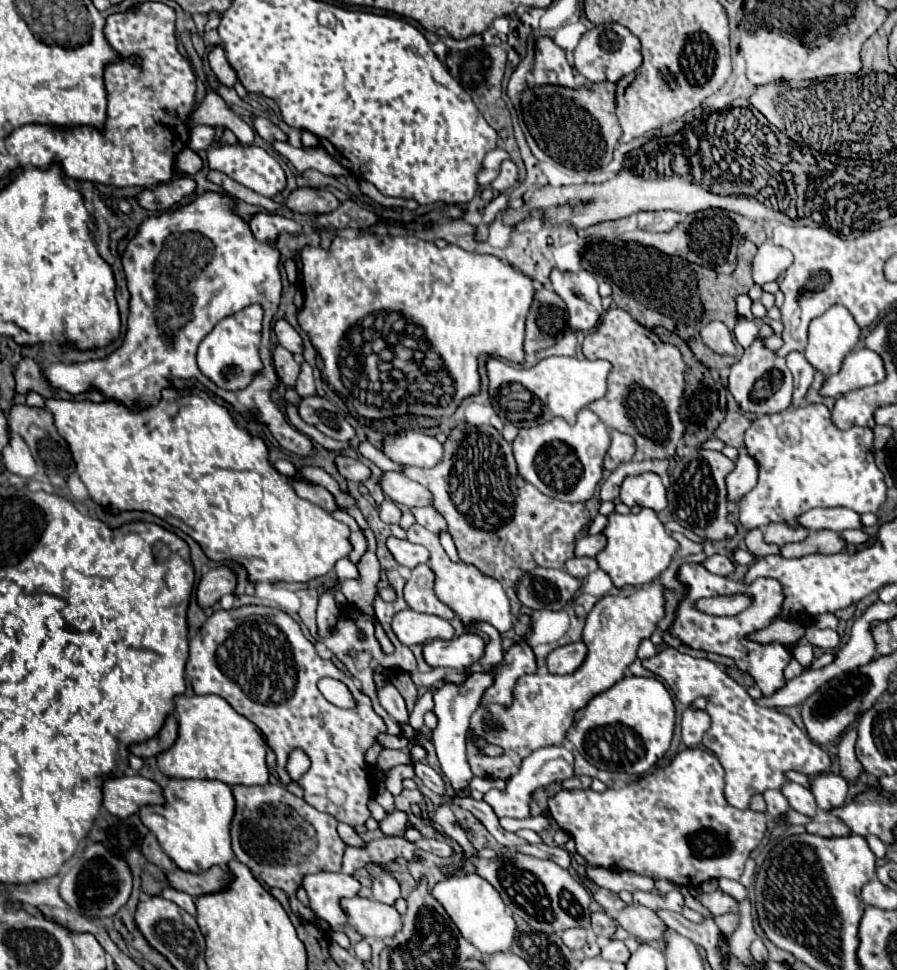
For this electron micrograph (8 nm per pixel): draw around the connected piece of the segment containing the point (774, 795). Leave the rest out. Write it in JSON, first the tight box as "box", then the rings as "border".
{"box":[764,790,790,818],"border":[[[766,790],[764,792],[764,800],[766,800],[766,806],[768,806],[766,814],[770,818],[778,818],[780,814],[784,814],[784,812],[790,810],[786,796],[782,792],[778,792],[778,790]]]}

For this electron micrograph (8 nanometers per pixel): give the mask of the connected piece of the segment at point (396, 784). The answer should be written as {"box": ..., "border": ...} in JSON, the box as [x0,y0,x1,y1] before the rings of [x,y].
{"box":[386,764,414,796],"border":[[[412,764],[410,766],[394,766],[386,772],[386,789],[392,793],[393,796],[399,795],[403,791],[402,780],[406,778],[412,778],[414,776],[414,770],[412,770]]]}

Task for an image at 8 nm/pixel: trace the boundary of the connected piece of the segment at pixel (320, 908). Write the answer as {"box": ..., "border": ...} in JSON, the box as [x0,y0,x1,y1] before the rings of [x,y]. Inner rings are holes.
{"box":[304,872,360,930],"border":[[[318,872],[304,878],[304,890],[310,898],[310,908],[316,916],[324,918],[334,930],[342,930],[346,914],[340,908],[340,898],[352,898],[360,890],[360,882],[344,872]]]}

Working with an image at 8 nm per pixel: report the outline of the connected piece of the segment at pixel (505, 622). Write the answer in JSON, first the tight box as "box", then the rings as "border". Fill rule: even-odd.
{"box":[408,524,514,634],"border":[[[414,524],[408,530],[408,540],[428,548],[428,552],[430,552],[430,568],[436,572],[436,586],[434,586],[436,596],[438,596],[440,602],[444,602],[448,608],[454,610],[454,614],[462,620],[462,624],[466,628],[474,630],[478,622],[486,622],[486,624],[492,624],[500,634],[504,634],[514,626],[508,596],[506,596],[506,592],[504,592],[504,588],[502,588],[502,584],[498,580],[486,578],[484,574],[478,574],[478,570],[474,570],[474,566],[466,566],[464,562],[454,564],[446,556],[438,536],[430,534],[430,530],[426,530],[424,526]]]}

